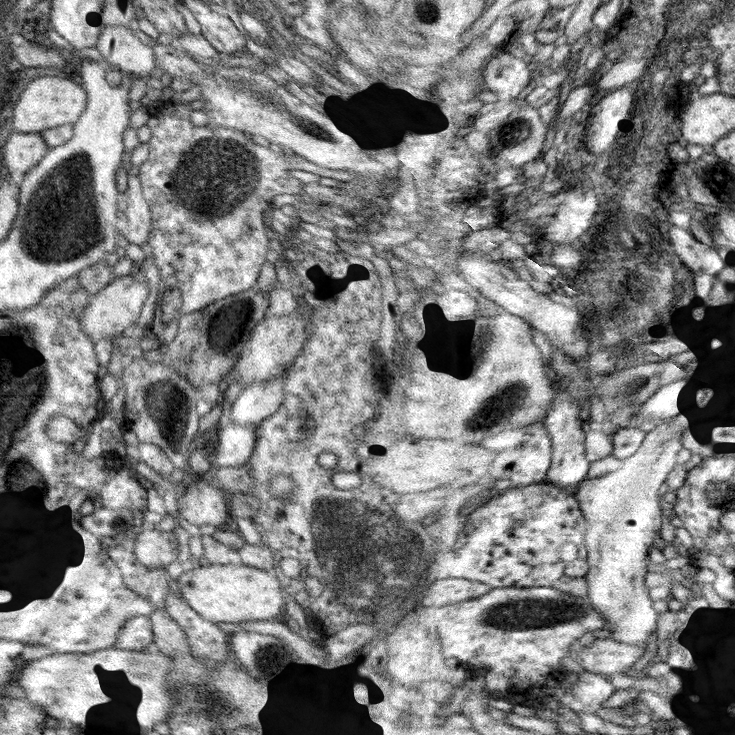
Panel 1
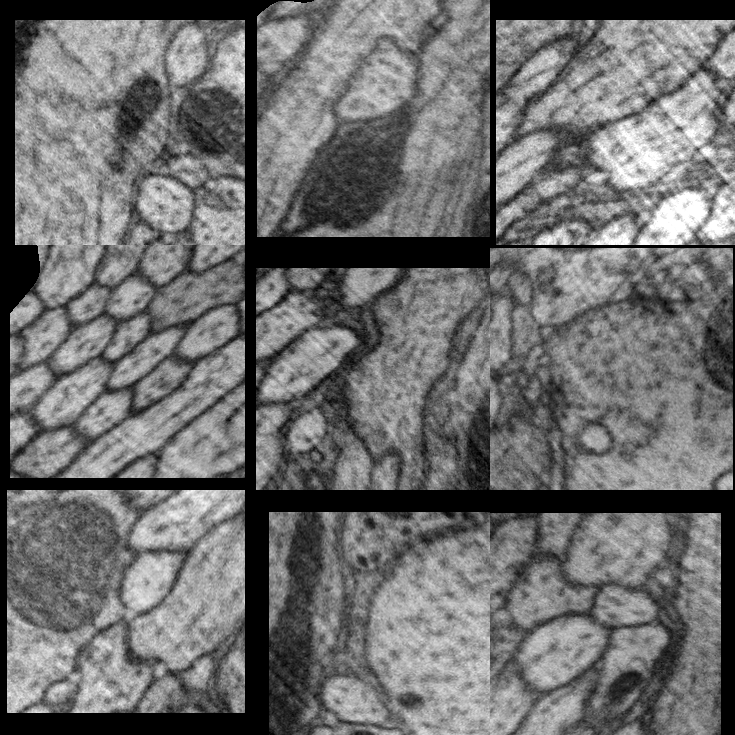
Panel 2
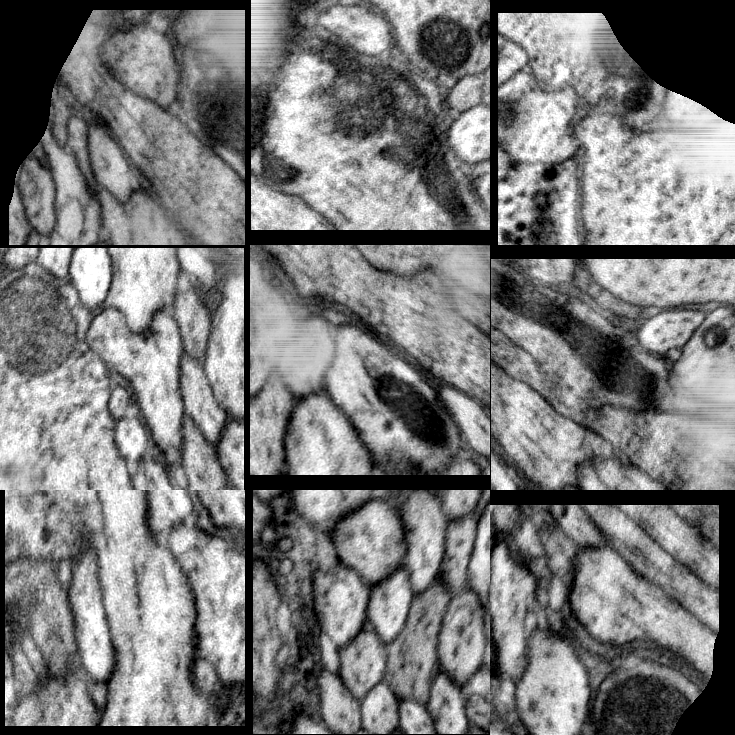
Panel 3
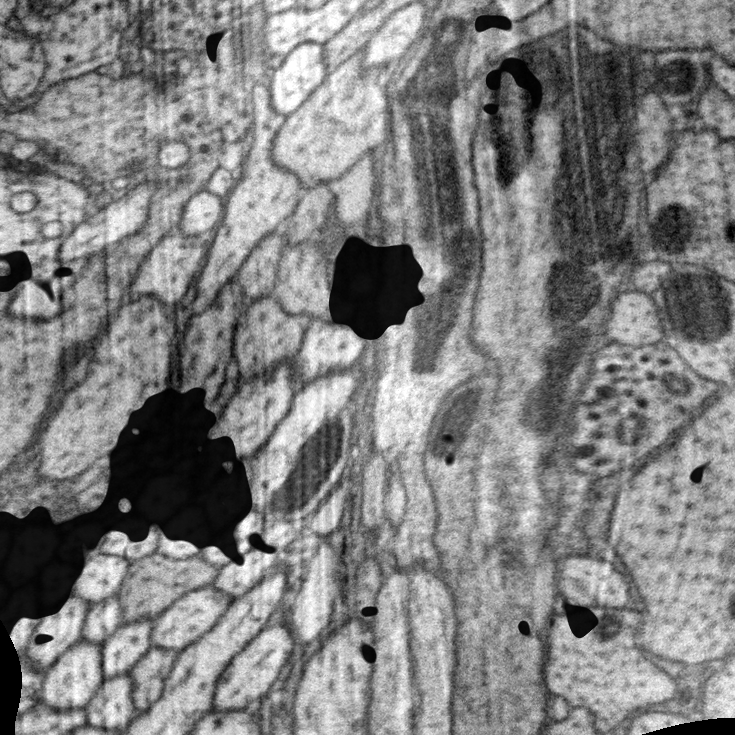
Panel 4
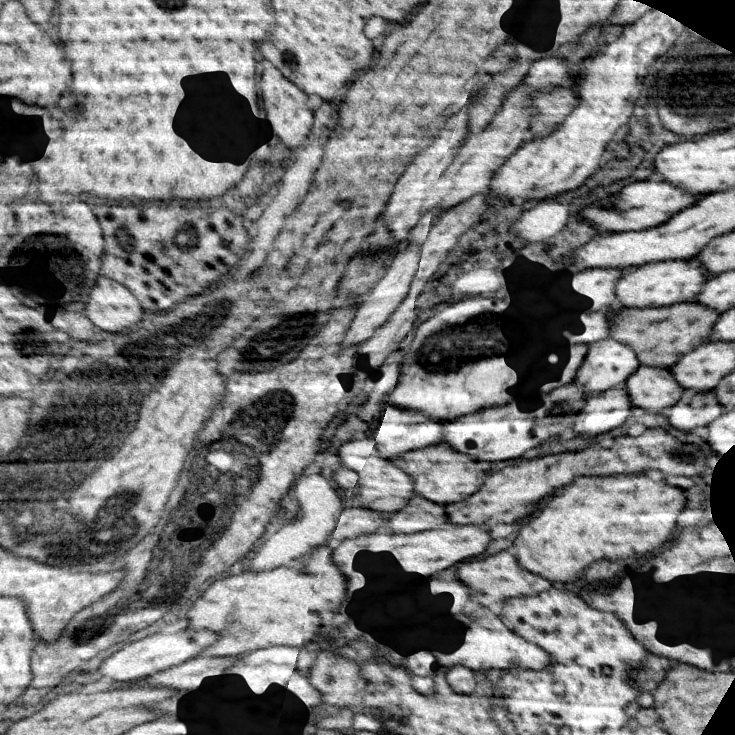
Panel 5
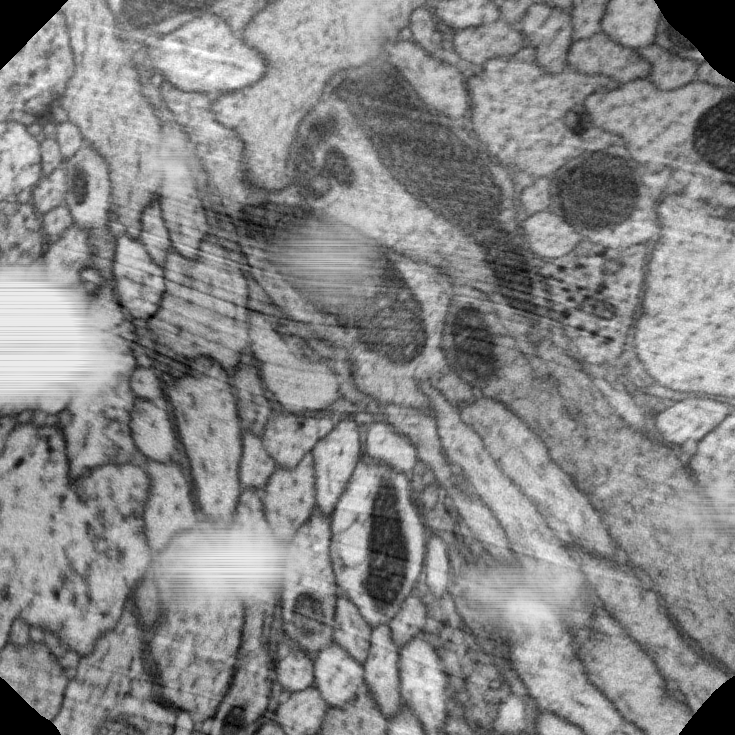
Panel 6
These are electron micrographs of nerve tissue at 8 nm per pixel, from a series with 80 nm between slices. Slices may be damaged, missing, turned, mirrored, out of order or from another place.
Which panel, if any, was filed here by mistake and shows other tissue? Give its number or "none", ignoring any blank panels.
1

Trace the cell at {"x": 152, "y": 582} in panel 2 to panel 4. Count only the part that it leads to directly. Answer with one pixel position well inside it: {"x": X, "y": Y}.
{"x": 303, "y": 70}

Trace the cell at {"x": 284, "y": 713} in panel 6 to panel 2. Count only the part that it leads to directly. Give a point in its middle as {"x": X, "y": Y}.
{"x": 164, "y": 260}

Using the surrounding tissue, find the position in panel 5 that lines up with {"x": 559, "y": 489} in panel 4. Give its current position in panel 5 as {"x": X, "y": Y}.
{"x": 260, "y": 221}

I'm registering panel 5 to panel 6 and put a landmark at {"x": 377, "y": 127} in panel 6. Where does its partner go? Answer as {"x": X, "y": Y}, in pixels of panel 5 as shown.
{"x": 64, "y": 483}

